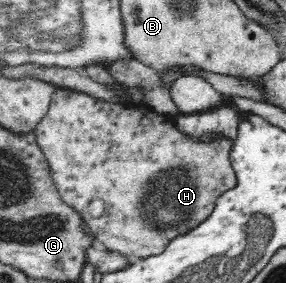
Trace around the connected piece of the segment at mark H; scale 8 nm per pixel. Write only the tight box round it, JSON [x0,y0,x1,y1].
[34,88,236,259]

